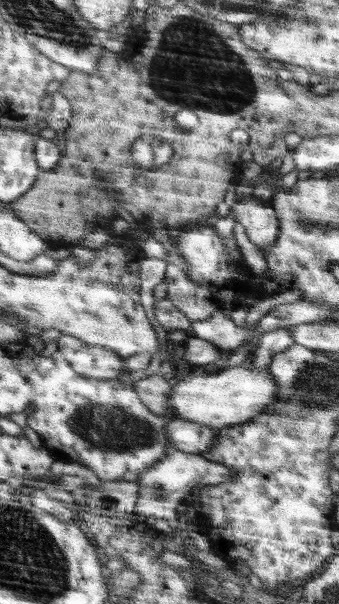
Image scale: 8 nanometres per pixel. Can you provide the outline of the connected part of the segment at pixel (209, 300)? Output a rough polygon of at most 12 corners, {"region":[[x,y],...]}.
{"region":[[167,264],[166,299],[192,322],[220,311],[220,301]]}

